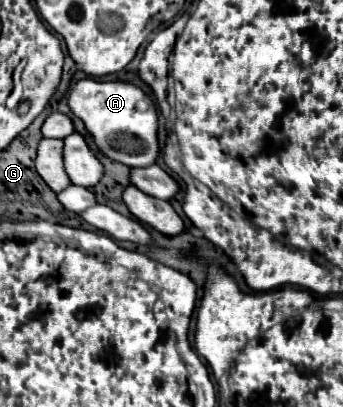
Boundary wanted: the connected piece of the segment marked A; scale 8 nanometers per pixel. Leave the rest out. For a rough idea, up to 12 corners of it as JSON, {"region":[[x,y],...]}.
{"region":[[80,79],[68,107],[102,155],[158,157],[152,99],[130,83]]}

